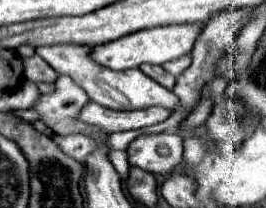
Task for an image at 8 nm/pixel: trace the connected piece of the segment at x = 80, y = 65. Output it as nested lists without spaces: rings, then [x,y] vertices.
[[[53,45],[53,47],[39,47],[35,49],[37,55],[41,55],[59,75],[69,75],[87,95],[91,101],[117,111],[131,111],[131,109],[147,109],[147,107],[163,107],[163,109],[177,109],[179,97],[173,95],[173,91],[163,89],[159,83],[155,83],[151,77],[143,75],[139,69],[127,69],[127,71],[111,71],[107,67],[101,67],[89,57],[89,47],[79,45]]]

